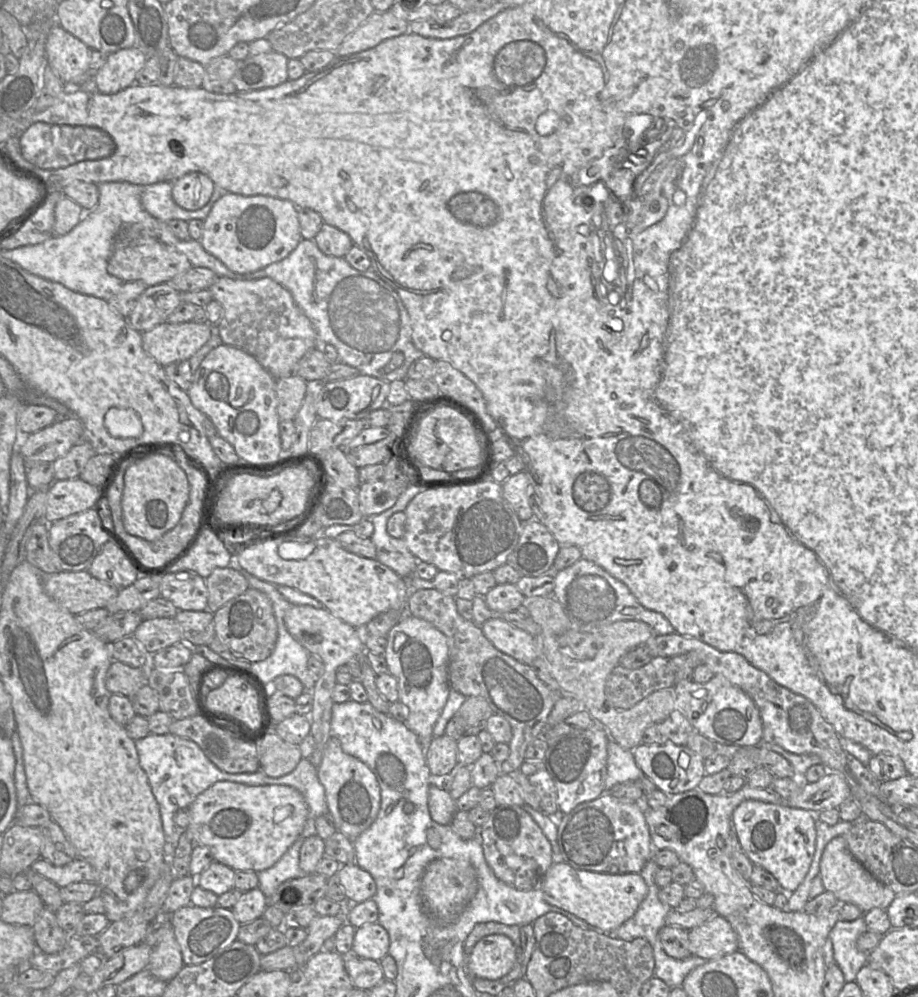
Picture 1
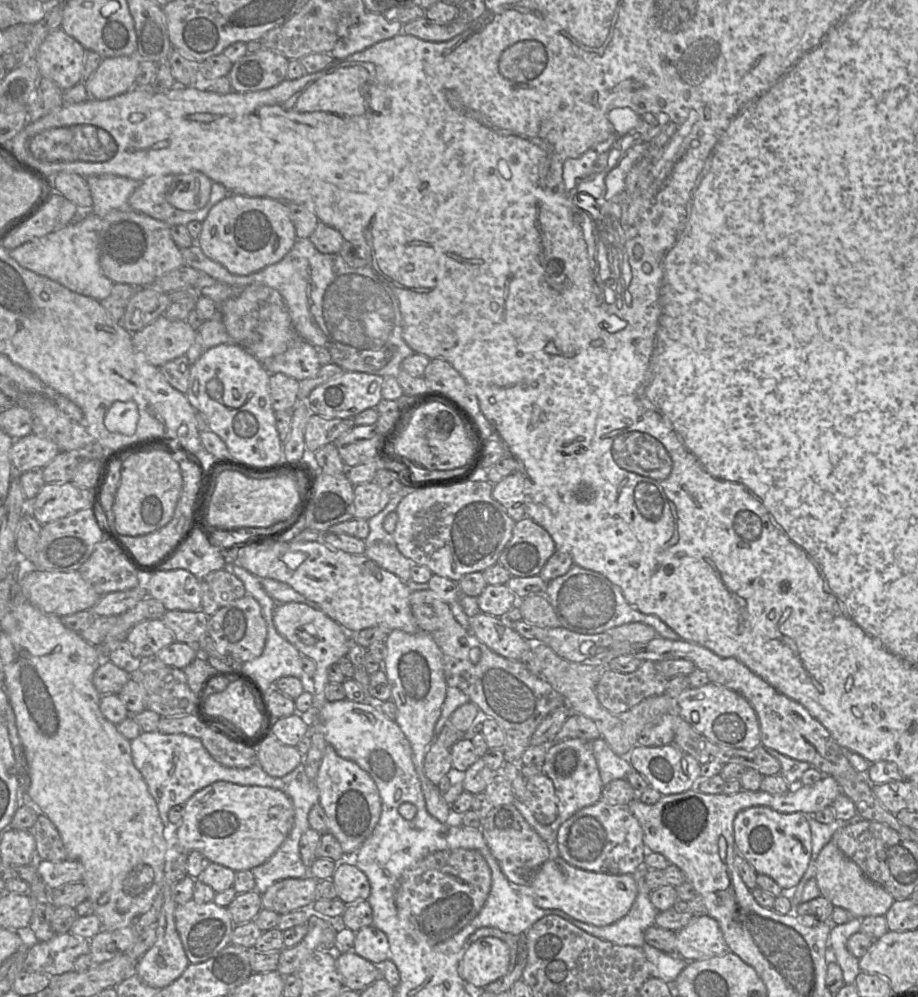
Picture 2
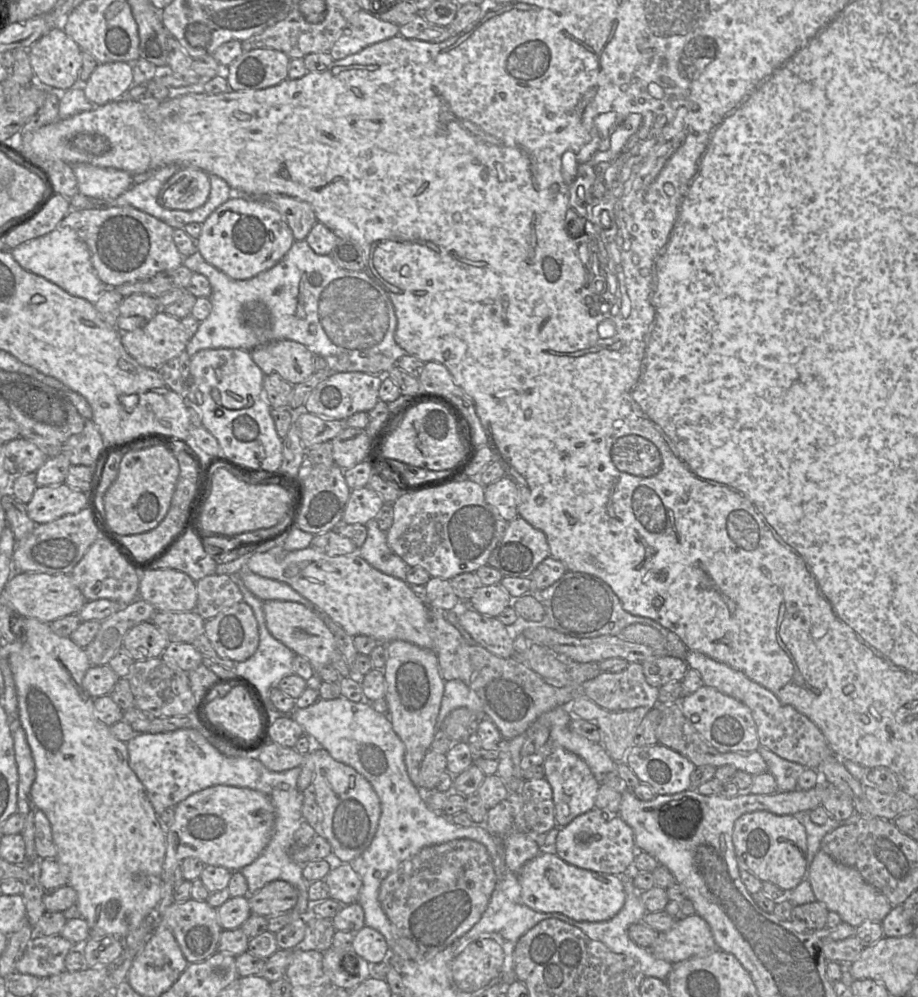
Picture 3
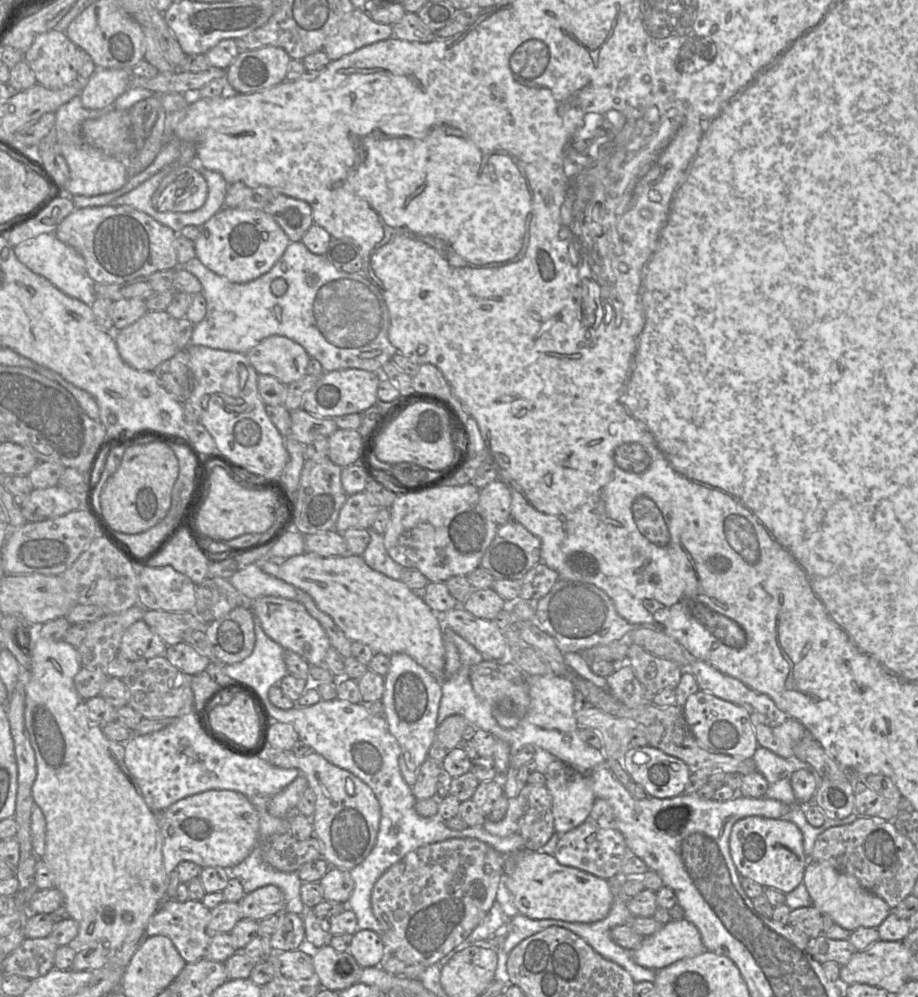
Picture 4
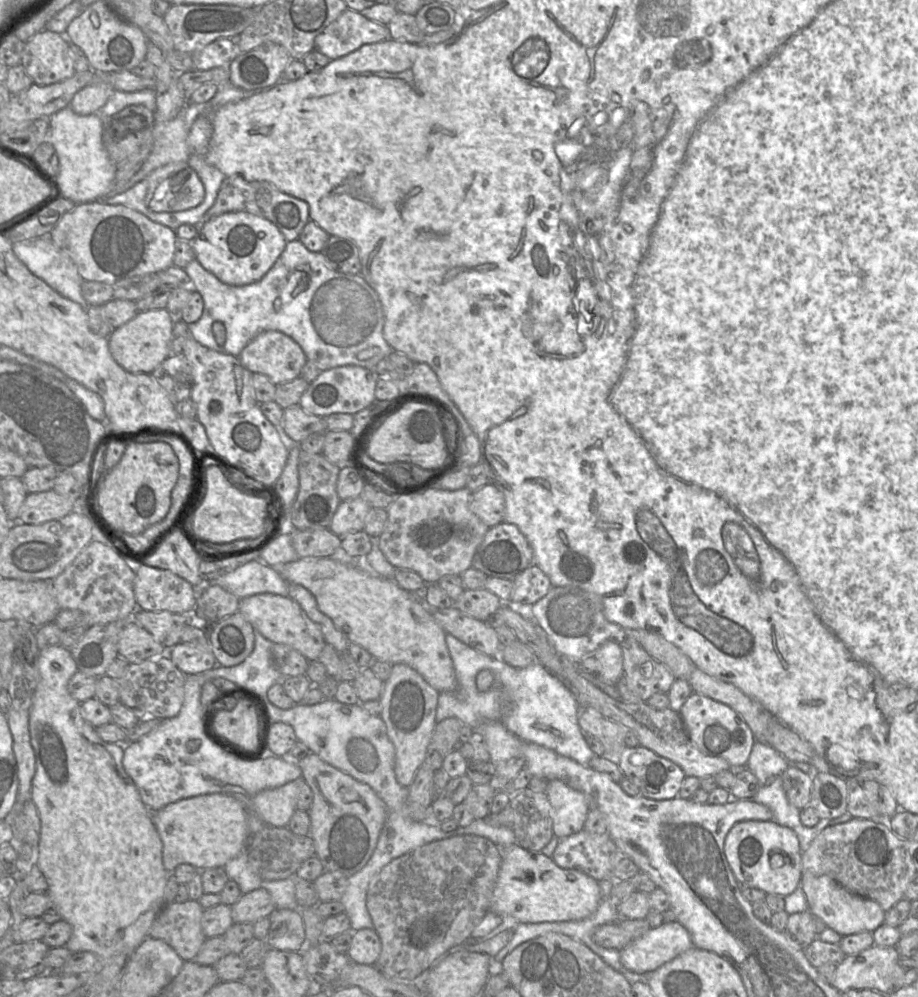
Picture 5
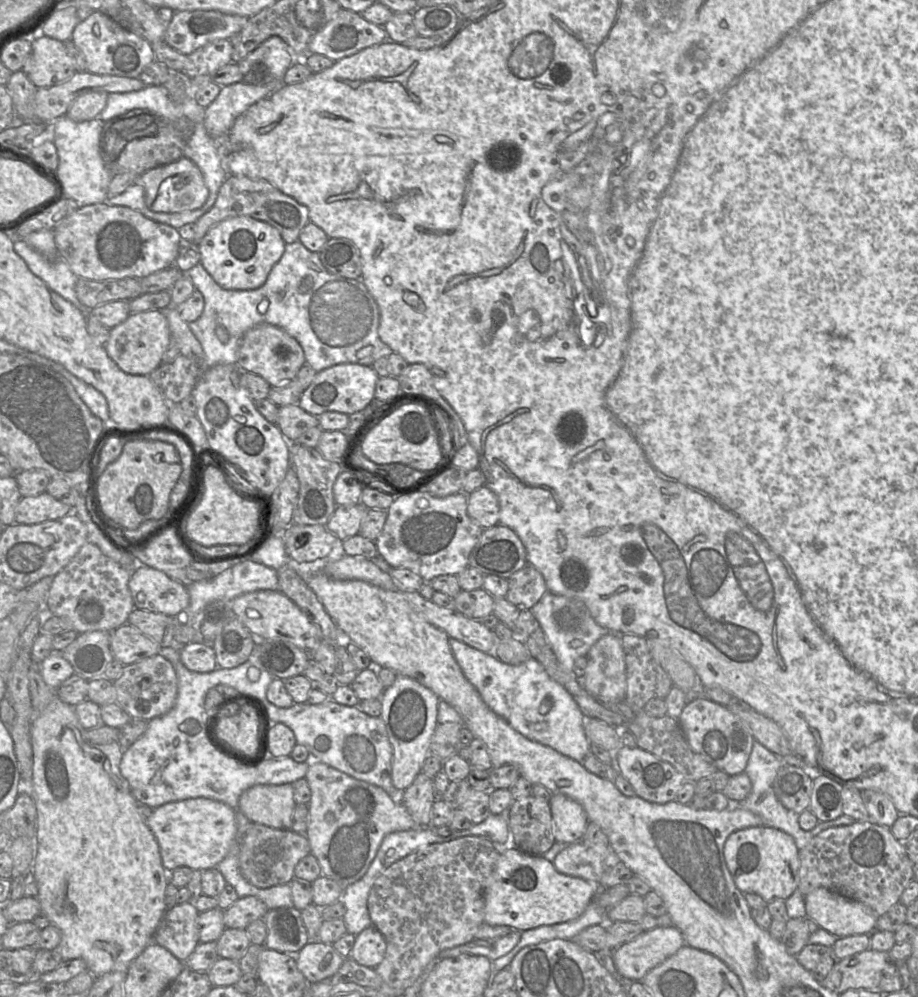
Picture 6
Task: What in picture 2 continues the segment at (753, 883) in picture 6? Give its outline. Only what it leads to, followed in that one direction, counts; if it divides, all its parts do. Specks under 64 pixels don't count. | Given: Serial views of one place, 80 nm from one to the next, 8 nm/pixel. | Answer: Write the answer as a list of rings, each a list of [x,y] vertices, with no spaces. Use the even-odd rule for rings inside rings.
[[[751,807],[734,819],[737,852],[758,874],[772,878],[782,889],[796,887],[806,872],[812,851],[810,825],[806,813],[780,813],[769,807]]]

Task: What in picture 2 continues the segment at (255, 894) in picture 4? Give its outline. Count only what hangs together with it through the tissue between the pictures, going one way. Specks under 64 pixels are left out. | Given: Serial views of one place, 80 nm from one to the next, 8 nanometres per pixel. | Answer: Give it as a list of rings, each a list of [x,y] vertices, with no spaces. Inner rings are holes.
[[[314,877],[280,880],[261,895],[262,908],[274,911],[279,915],[309,909],[316,900],[318,882],[319,880]]]

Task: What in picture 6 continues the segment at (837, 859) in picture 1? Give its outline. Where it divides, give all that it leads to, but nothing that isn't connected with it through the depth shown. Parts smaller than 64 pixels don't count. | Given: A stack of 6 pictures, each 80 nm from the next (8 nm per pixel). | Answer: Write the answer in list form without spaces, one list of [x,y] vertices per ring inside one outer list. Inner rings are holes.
[[[827,888],[805,896],[807,917],[836,937],[869,934],[876,929],[879,915],[869,906]]]

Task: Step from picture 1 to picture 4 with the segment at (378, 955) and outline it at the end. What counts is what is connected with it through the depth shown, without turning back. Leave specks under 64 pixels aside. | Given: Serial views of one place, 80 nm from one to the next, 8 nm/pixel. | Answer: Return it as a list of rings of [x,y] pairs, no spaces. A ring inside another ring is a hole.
[[[364,929],[354,933],[348,952],[362,968],[366,968],[379,966],[383,950],[381,937],[372,930]]]

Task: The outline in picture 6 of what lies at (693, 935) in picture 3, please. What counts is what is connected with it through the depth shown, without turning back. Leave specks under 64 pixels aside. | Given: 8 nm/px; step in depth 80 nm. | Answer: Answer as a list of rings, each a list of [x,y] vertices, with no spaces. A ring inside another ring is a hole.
[[[675,926],[656,927],[644,931],[633,940],[620,945],[612,952],[612,958],[617,971],[622,976],[632,981],[642,981],[650,970],[674,955],[685,945],[682,933]]]

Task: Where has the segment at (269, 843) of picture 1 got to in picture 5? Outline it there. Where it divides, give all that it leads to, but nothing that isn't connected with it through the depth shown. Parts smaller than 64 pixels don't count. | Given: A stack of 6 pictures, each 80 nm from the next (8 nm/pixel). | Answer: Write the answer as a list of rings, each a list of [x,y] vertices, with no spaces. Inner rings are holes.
[[[211,793],[181,799],[169,803],[152,817],[163,844],[163,864],[172,873],[183,863],[191,864],[198,870],[223,867],[236,857],[246,846],[249,838],[248,814],[243,805],[233,796],[225,793]]]

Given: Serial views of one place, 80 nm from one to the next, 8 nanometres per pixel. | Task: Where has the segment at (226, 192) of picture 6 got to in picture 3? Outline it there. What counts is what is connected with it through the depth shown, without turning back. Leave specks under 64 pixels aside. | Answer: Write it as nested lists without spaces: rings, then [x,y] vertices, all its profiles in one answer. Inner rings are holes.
[[[281,194],[247,197],[259,199],[278,210],[292,230],[295,240],[304,240],[317,221],[311,205],[295,197]]]

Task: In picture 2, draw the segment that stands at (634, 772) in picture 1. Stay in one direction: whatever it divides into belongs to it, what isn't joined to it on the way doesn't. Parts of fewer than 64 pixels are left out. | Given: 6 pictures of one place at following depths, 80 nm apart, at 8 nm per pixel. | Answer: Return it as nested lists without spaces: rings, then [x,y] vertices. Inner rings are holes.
[[[603,738],[591,741],[603,786],[616,779],[625,779],[634,769],[627,757],[616,755]]]

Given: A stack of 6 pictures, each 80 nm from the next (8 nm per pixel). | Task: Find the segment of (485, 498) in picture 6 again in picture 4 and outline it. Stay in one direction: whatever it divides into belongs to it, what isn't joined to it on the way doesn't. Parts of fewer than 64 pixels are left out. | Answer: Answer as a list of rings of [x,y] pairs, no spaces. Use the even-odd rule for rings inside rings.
[[[495,480],[479,490],[479,507],[498,526],[511,519],[512,496],[509,488]]]

